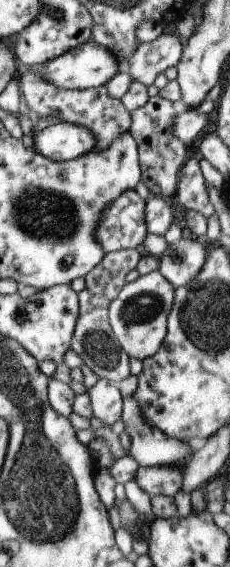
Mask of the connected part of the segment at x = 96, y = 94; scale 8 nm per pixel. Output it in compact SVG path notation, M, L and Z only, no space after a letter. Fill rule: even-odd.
M28 70L22 75L17 76L21 83L24 108L30 109L31 113L37 117L56 117L60 121L70 122L76 125L84 125L94 133L96 145L92 152L94 154L100 151L106 151L114 143L116 137L130 130L132 118L130 112L119 99L112 99L106 91L106 86L99 88L78 90L78 89L60 89L56 85L46 81L40 71Z

